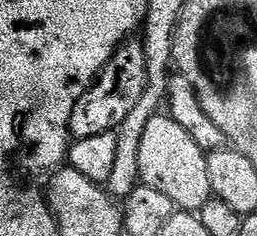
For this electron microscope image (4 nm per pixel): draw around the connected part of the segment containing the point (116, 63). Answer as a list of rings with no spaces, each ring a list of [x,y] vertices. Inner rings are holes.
[[[130,39],[118,47],[113,58],[101,68],[101,73],[90,89],[87,90],[84,100],[89,101],[89,109],[84,104],[77,105],[71,117],[70,130],[76,139],[91,139],[91,135],[112,133],[121,128],[123,119],[135,111],[139,99],[143,99],[143,91],[147,87],[145,74],[145,47],[140,40]]]

